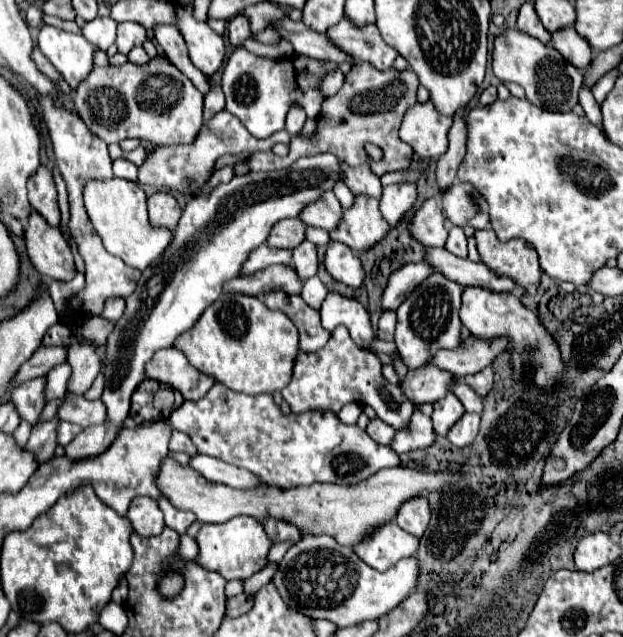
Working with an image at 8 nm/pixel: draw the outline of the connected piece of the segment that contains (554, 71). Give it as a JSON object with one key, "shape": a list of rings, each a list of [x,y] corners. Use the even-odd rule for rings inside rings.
{"shape":[[[505,29],[495,37],[493,43],[493,73],[503,83],[513,81],[525,89],[527,101],[543,107],[545,111],[559,111],[567,113],[577,105],[577,95],[583,83],[583,73],[571,63],[567,63],[559,51],[551,45],[543,45],[539,39],[519,31],[519,29]]]}

